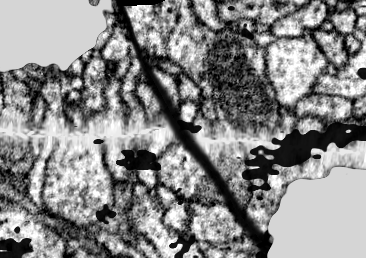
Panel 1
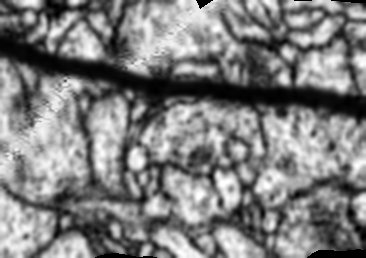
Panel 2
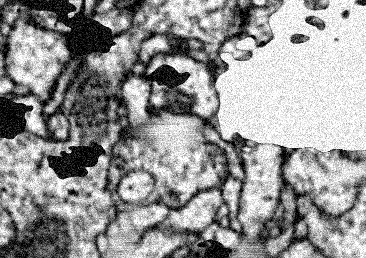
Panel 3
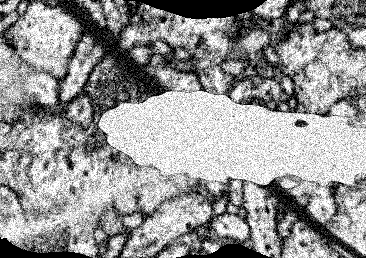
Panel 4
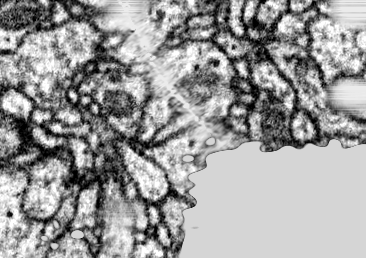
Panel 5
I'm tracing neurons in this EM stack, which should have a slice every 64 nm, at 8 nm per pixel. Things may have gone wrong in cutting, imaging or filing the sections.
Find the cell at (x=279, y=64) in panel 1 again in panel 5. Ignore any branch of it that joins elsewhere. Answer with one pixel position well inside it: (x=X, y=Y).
(x=342, y=46)

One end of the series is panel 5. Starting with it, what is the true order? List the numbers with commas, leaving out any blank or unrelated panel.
5, 4, 3, 2, 1

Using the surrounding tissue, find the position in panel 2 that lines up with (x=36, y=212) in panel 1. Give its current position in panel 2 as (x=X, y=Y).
(x=23, y=204)

